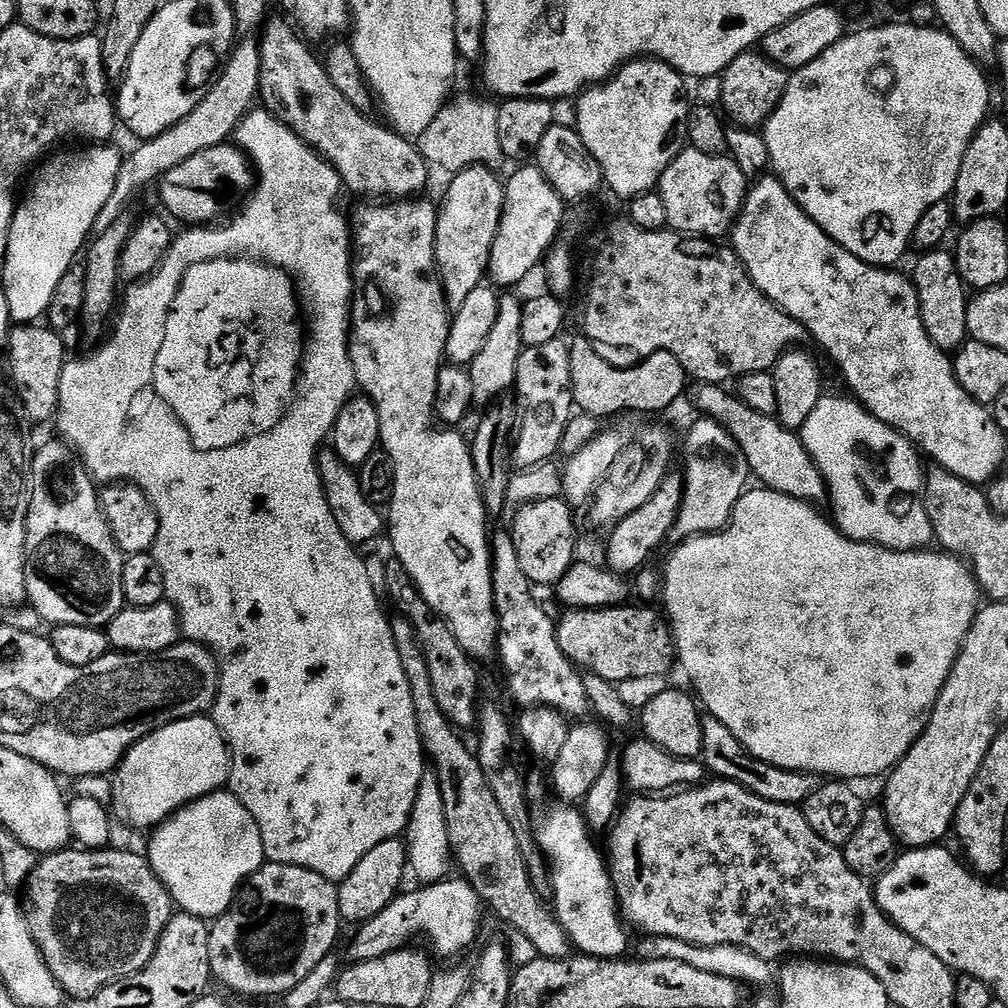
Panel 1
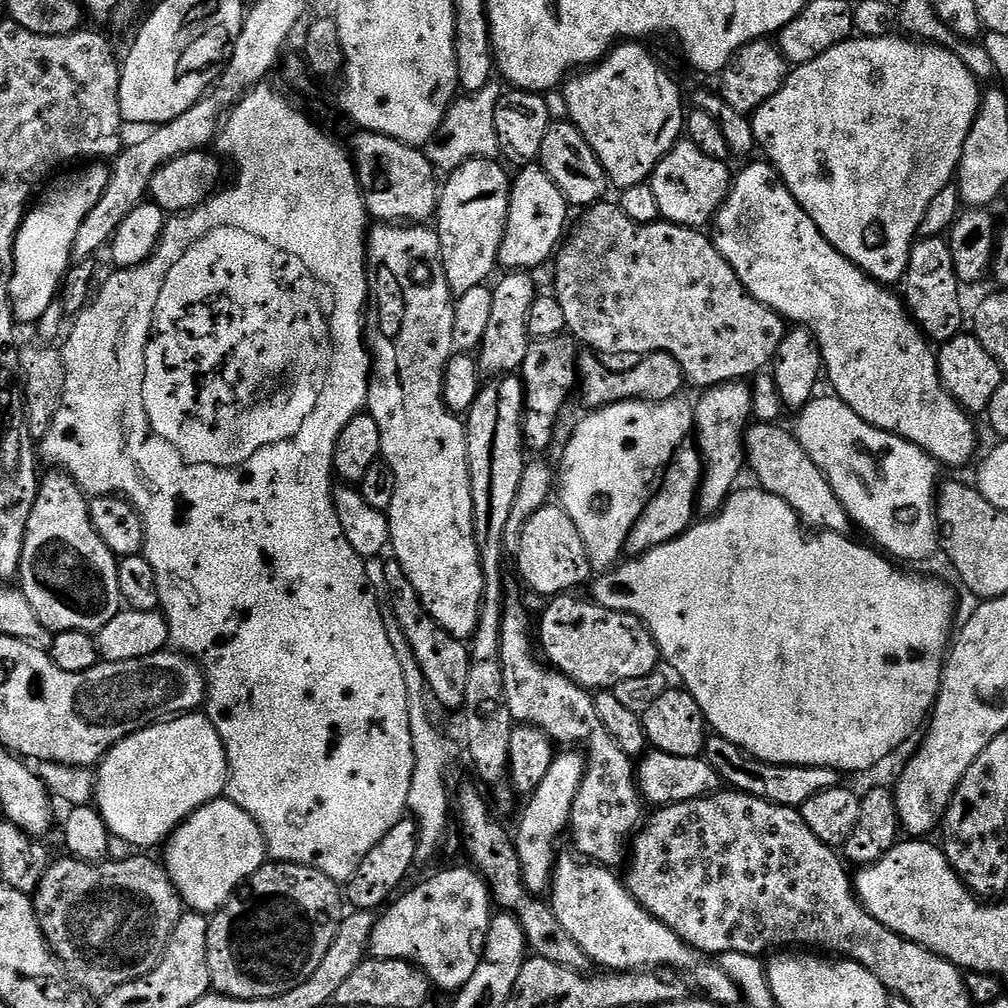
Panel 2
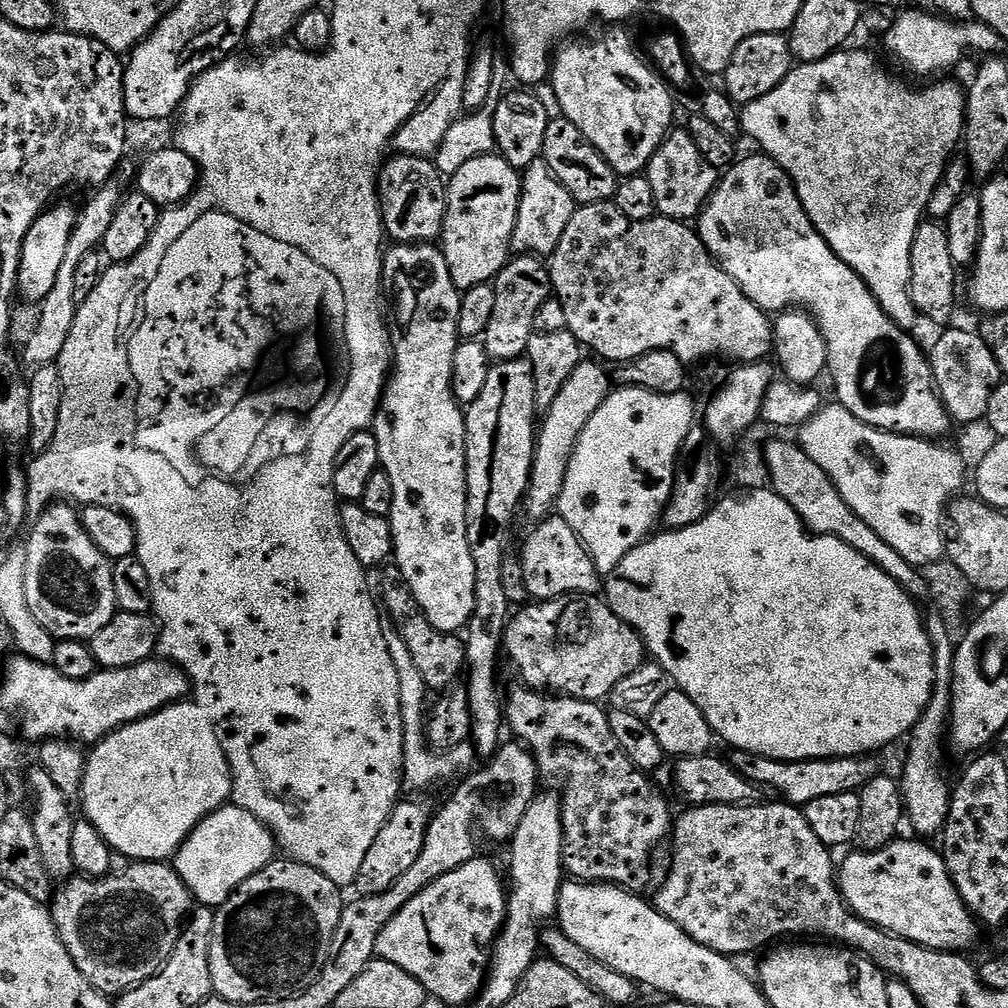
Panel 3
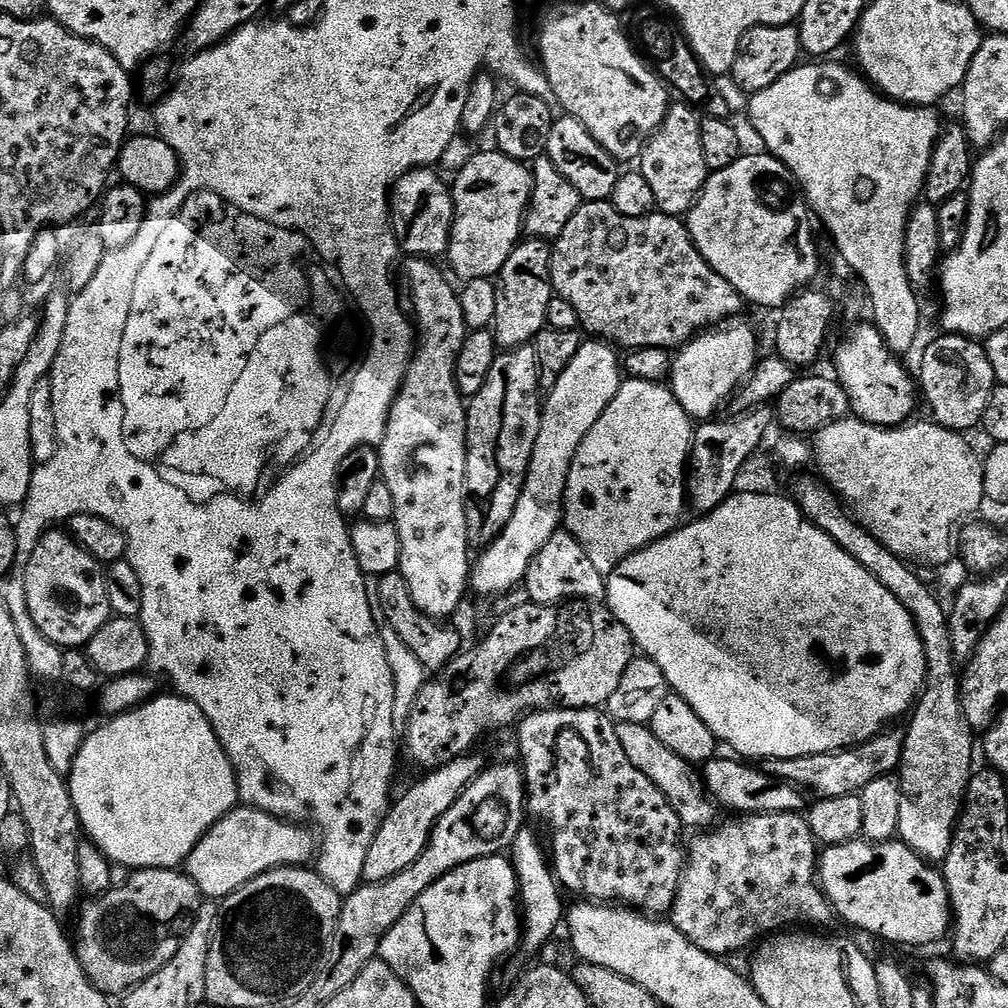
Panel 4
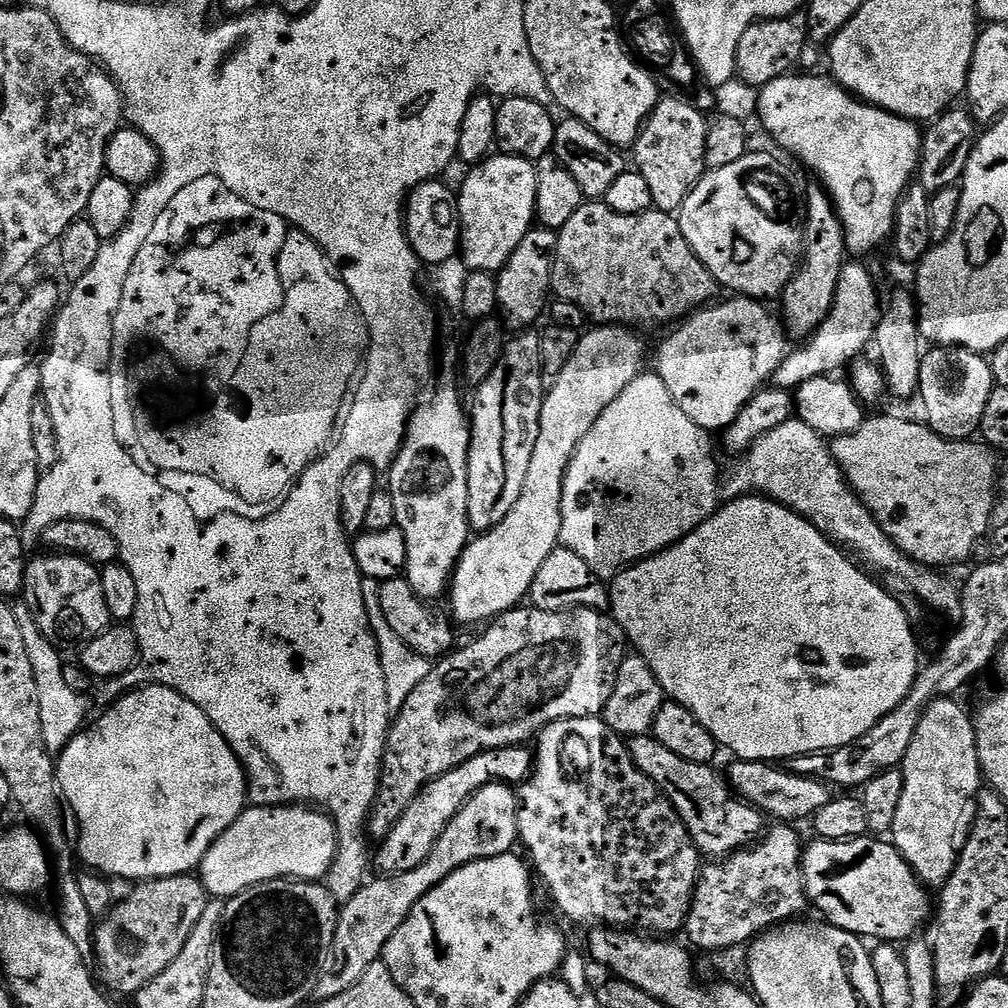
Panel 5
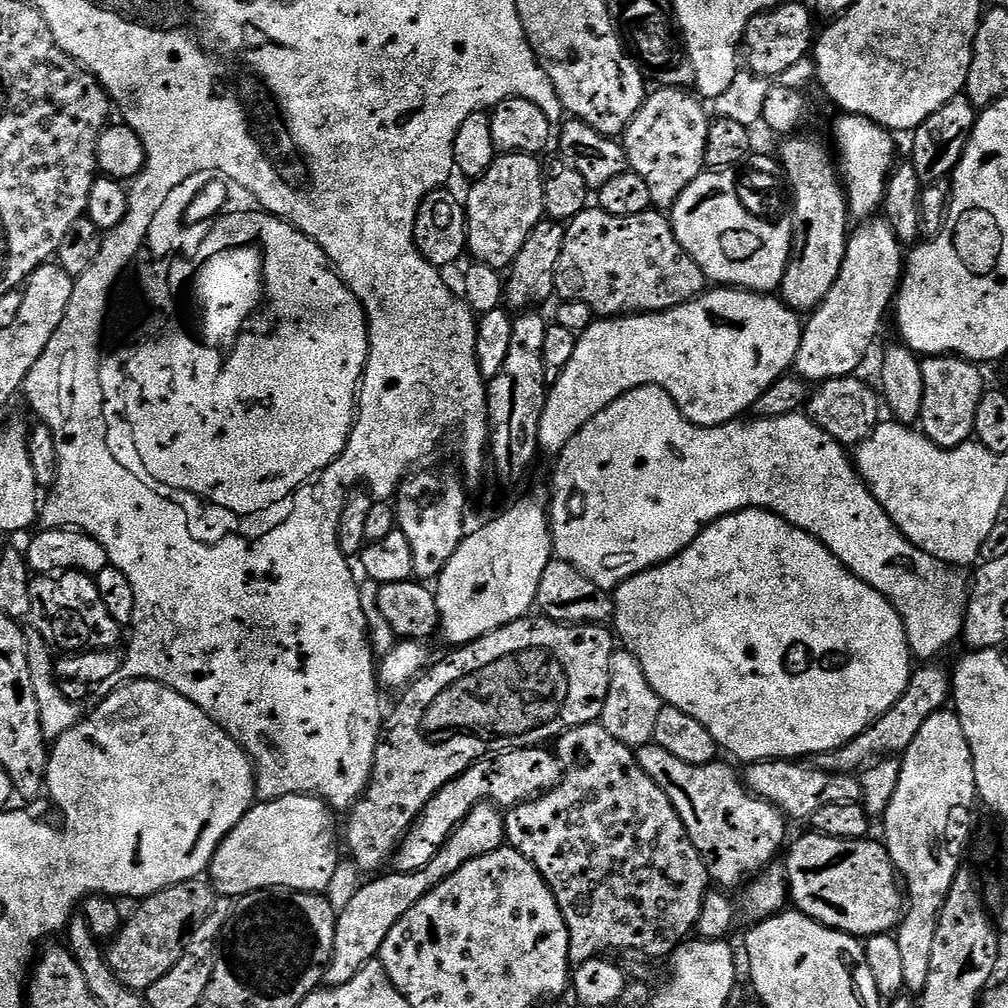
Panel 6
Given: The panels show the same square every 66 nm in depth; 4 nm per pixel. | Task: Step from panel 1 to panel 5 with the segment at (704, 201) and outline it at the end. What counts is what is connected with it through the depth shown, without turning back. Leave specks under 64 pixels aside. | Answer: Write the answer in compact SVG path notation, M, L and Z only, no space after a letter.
M668 95L659 100L640 130L640 136L634 145L634 168L642 174L642 178L646 178L650 186L650 198L655 211L676 214L679 213L682 202L688 197L690 190L706 171L704 155L708 122L705 113L700 113L694 105L679 100L676 97L679 95Z

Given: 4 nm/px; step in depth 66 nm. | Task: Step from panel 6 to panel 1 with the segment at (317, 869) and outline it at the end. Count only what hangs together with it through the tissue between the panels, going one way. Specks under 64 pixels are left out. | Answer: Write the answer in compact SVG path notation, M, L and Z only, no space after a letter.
M228 790L211 792L209 796L198 798L168 817L151 833L147 858L152 863L154 874L158 874L171 894L173 905L179 911L209 922L231 906L244 881L266 863L262 834L258 834L258 822L254 822L250 810L246 810L246 806L242 806L242 802L238 802L238 798Z

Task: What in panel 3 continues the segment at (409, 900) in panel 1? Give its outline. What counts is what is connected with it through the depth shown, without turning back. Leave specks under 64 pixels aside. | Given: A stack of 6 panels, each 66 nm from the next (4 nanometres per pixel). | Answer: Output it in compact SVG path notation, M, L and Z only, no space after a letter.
M477 858L466 862L458 870L450 874L442 874L426 890L414 894L390 922L378 934L376 956L386 962L394 962L410 978L416 978L426 989L433 1001L441 1000L444 1004L464 1004L475 1000L476 993L484 984L484 977L490 963L490 953L504 925L504 913L508 911L506 884L502 872L488 860Z

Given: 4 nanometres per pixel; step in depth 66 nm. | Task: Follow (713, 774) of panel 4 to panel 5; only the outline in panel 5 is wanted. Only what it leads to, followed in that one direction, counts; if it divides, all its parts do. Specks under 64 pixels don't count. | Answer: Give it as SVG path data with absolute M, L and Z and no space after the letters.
M736 758L731 762L733 764L729 766L728 772L726 771L728 787L745 804L763 812L765 817L772 819L773 816L773 821L793 826L799 825L799 820L811 821L812 817L818 814L818 810L822 810L822 806L826 806L826 802L834 799L833 785L824 784L812 776L787 772L783 766L762 760Z

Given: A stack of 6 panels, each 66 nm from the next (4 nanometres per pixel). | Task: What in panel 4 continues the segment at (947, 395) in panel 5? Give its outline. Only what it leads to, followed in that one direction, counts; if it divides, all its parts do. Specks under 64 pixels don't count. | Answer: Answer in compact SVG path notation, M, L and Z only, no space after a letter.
M940 334L937 340L932 340L924 348L920 356L920 376L918 372L918 388L922 400L928 403L932 411L931 419L952 432L968 434L971 428L979 429L984 423L986 406L990 402L990 394L997 386L994 366L990 366L990 358L986 354L984 344L979 339L955 334Z

